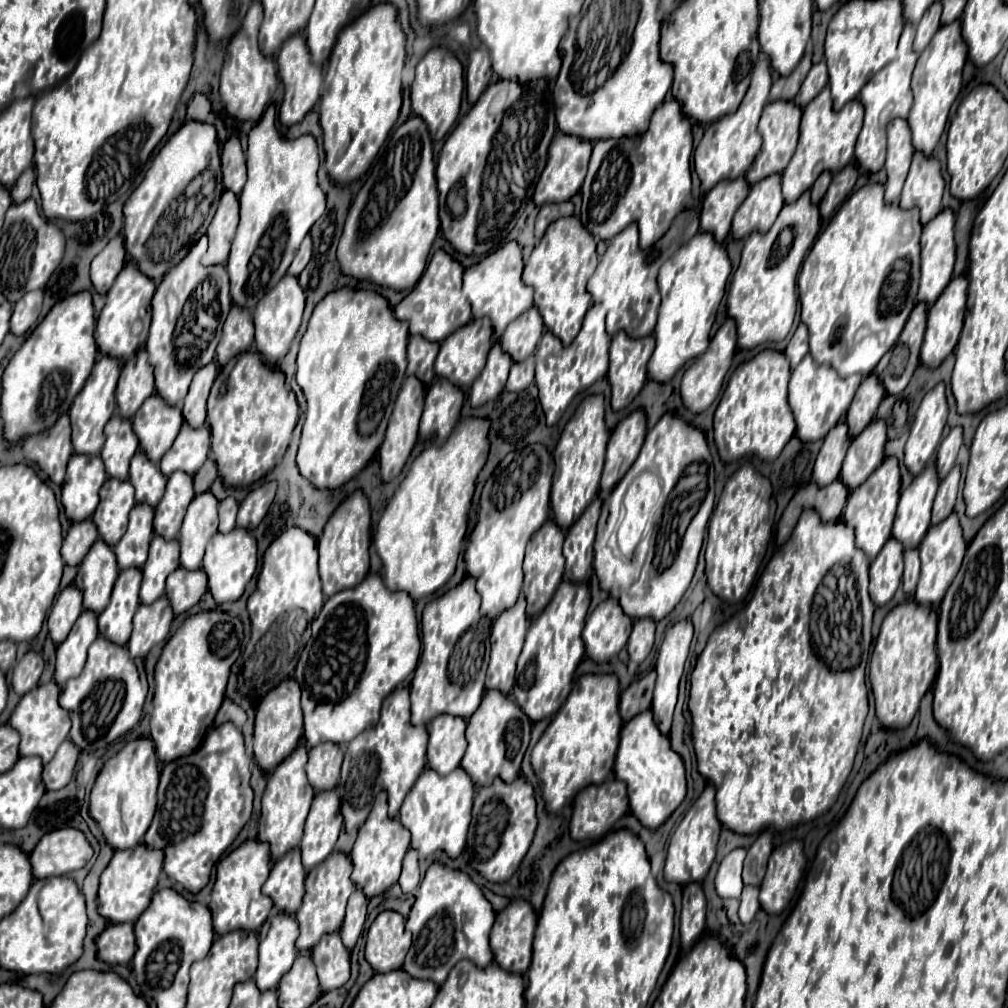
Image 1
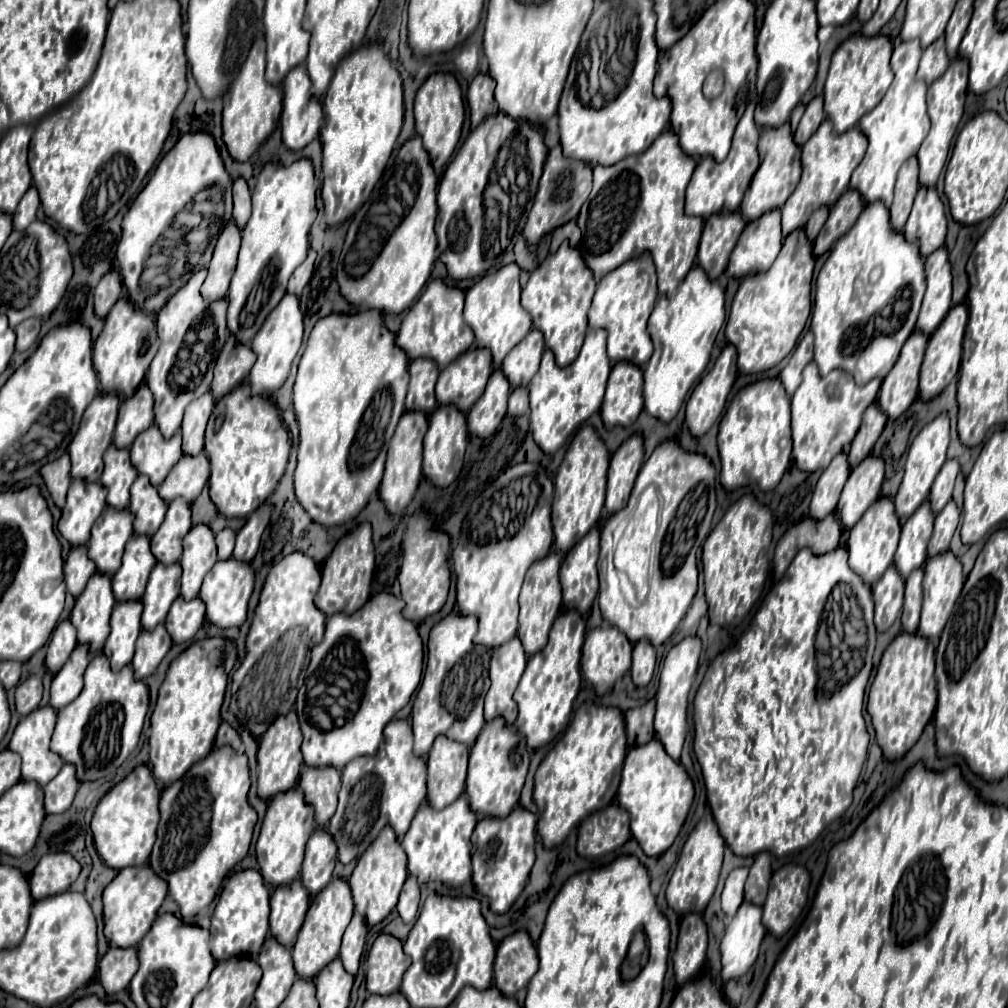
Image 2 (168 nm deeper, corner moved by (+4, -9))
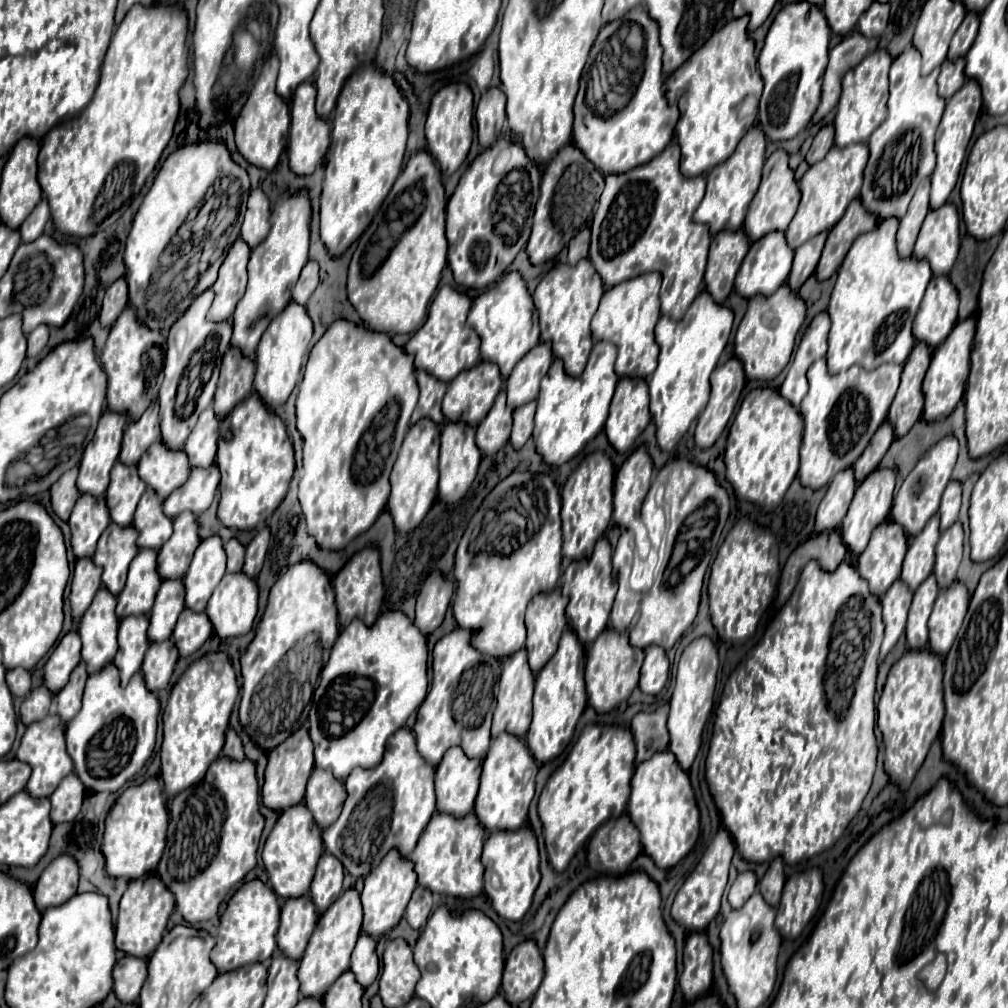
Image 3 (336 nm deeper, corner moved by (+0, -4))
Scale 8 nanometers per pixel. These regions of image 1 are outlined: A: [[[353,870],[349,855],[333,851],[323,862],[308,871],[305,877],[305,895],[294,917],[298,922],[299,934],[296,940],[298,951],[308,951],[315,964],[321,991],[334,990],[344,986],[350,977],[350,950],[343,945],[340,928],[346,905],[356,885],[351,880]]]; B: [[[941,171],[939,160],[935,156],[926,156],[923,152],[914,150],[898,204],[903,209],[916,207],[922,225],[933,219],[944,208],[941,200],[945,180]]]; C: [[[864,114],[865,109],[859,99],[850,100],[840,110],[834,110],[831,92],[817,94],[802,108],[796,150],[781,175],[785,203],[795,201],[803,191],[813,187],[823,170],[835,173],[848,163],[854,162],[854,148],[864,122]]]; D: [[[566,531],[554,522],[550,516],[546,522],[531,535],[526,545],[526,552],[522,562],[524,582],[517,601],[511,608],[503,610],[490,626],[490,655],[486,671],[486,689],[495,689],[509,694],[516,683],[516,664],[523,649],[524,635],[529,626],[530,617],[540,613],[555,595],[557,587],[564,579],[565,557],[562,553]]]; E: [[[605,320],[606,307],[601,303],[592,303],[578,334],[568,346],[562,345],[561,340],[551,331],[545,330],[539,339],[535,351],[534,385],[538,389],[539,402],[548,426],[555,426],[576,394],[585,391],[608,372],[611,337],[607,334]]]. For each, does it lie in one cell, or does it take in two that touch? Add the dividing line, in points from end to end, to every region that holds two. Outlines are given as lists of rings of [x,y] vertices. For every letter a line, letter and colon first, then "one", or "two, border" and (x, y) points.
A: two, border (339, 931), (326, 932), (310, 951)
B: one
C: one
D: two, border (523, 590), (525, 609), (529, 617)
E: one

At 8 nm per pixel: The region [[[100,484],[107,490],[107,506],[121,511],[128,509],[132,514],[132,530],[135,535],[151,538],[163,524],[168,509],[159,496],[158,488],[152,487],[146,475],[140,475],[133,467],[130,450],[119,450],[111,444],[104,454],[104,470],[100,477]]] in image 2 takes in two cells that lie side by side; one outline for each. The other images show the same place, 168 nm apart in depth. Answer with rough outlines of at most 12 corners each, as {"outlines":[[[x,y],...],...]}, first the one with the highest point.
{"outlines":[[[111,444],[104,454],[101,486],[107,506],[128,509],[137,476],[130,450]],[[146,475],[130,489],[132,530],[151,538],[168,509]]]}

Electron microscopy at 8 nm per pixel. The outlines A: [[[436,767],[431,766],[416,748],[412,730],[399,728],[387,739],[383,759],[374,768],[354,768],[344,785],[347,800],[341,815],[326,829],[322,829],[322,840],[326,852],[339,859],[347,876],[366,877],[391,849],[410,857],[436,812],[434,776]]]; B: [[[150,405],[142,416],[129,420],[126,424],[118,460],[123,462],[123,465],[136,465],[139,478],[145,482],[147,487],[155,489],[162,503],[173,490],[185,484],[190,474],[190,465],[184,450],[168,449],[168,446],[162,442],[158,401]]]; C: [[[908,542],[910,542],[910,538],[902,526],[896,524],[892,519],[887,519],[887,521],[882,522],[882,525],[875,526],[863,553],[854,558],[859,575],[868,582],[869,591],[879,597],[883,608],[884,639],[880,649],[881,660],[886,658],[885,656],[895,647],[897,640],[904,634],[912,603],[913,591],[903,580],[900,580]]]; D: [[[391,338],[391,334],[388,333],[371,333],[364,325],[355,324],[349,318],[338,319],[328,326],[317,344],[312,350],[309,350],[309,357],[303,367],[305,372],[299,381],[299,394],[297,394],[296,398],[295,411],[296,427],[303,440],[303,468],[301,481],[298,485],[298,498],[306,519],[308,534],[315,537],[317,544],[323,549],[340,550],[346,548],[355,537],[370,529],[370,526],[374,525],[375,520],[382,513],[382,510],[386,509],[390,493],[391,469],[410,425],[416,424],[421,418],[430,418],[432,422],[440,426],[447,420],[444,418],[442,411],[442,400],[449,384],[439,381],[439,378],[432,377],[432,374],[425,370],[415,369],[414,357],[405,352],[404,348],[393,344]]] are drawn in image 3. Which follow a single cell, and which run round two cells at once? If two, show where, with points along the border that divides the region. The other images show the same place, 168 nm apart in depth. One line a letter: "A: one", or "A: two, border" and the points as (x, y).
A: one
B: two, border (161, 441), (155, 441), (141, 455), (136, 465)
C: two, border (899, 579), (888, 588), (879, 597)
D: two, border (416, 369), (415, 381), (419, 392), (409, 418), (410, 424)

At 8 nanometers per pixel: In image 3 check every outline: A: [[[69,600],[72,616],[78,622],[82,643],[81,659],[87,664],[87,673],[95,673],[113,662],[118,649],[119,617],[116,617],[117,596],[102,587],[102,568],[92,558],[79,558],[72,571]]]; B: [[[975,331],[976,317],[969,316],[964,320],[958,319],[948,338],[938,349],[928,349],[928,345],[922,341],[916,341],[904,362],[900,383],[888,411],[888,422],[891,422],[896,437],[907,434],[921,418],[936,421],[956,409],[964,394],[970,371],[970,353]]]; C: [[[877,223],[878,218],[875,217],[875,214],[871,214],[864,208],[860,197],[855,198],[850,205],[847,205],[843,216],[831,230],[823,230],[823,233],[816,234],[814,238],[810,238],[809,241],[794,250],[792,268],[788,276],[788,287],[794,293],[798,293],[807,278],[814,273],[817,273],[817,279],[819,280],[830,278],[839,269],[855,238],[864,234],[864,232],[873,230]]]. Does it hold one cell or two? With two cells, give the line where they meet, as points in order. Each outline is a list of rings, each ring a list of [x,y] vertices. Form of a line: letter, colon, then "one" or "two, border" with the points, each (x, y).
A: two, border (102, 587), (94, 594), (79, 621)
B: two, border (932, 349), (921, 383), (923, 395), (922, 417)
C: two, border (828, 231), (815, 268), (816, 272)

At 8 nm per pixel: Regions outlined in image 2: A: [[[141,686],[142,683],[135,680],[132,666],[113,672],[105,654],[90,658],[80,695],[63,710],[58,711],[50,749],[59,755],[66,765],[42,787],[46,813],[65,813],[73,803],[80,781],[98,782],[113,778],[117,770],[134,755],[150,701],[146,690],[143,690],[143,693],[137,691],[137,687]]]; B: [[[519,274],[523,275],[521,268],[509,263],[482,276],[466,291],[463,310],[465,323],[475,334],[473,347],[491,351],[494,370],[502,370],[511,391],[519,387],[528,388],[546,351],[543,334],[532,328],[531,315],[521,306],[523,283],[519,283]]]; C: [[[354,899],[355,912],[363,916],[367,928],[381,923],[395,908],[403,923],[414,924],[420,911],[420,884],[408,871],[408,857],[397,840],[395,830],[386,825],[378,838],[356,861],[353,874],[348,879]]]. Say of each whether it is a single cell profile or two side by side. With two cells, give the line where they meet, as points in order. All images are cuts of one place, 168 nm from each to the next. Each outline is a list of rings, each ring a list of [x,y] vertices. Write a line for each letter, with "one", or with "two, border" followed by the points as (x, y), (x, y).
A: two, border (65, 763), (68, 762), (75, 768), (75, 775), (79, 782)
B: two, border (532, 328), (502, 360), (501, 369)
C: two, border (409, 873), (401, 887), (396, 907)

